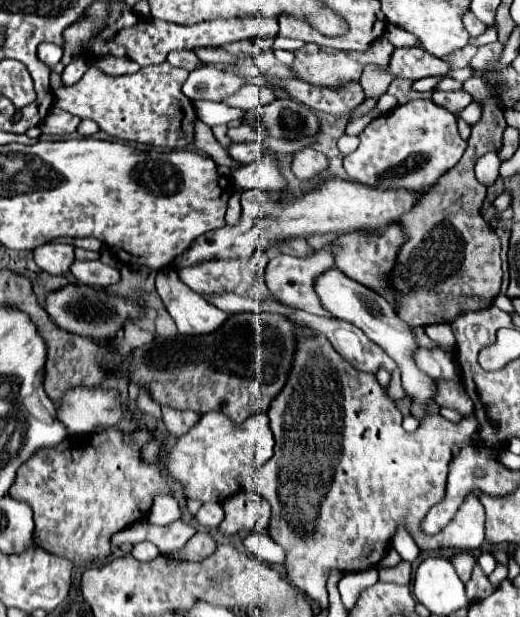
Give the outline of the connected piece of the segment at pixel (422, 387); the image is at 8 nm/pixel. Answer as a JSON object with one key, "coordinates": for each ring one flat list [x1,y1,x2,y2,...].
{"coordinates":[[329,268,323,274,319,274,315,278,315,294,321,300,321,306,335,318,351,322,353,326,361,328,375,344,379,344,395,362,397,368,401,370,401,380,403,380,403,388,407,392,407,396,415,402,427,404,429,400,433,400,435,396,435,382,433,378,429,378,427,374,421,374,421,370,417,370,415,362,413,362,413,350,417,348,417,344,413,342,413,334,407,322,403,322,393,308,389,308,389,302,385,302,385,298,373,294,373,290,361,286,359,282,351,280,349,276,341,274,341,270,337,268]]}

